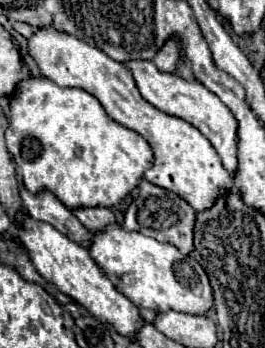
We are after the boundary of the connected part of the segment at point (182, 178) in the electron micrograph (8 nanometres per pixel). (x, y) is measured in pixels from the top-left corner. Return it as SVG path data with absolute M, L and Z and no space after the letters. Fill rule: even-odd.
M41 27L35 31L35 35L29 39L29 53L47 79L57 83L59 87L79 87L91 93L99 99L111 119L115 119L123 127L129 127L131 131L137 131L151 145L155 161L153 167L145 173L145 179L149 183L177 193L195 211L209 209L219 195L227 193L233 187L233 177L225 171L217 151L201 135L201 131L195 129L191 123L167 115L147 103L141 97L135 79L125 63L113 61L97 47L91 47L73 35L59 33L51 27Z

